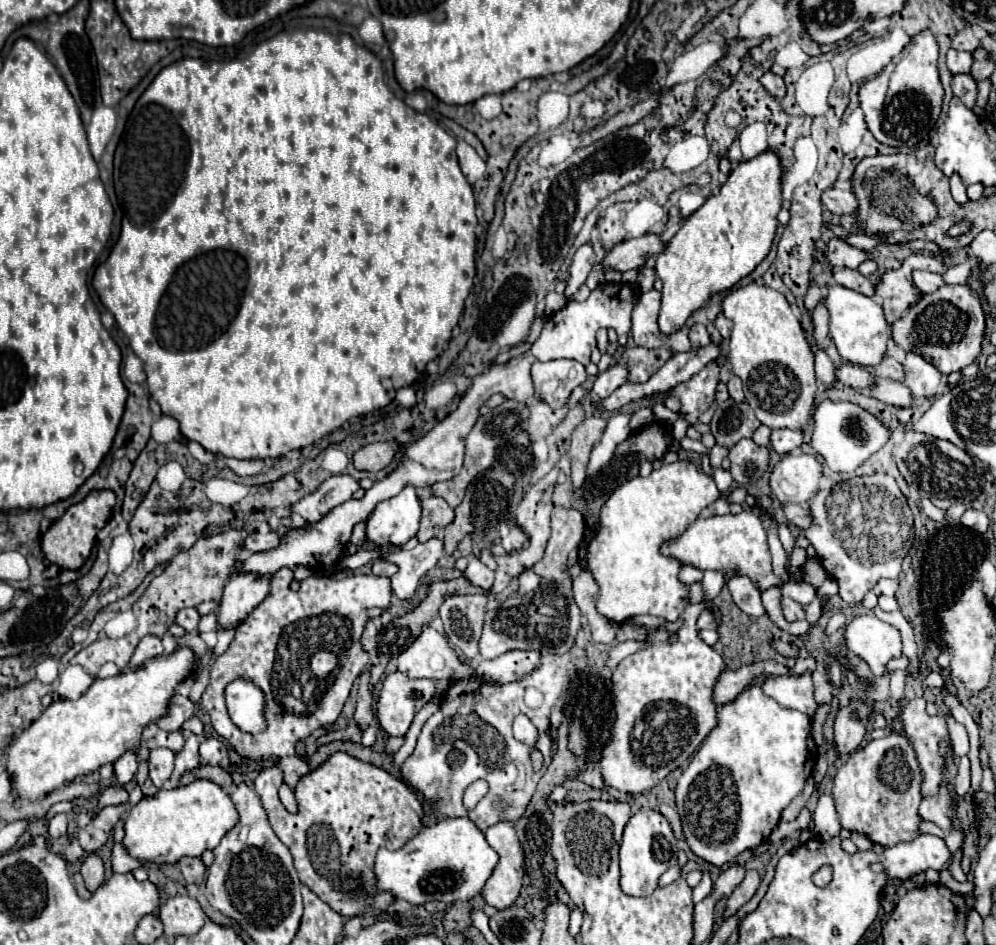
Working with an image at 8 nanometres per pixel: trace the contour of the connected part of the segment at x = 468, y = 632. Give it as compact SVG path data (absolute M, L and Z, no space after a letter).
M452 595L440 607L440 619L450 641L468 657L478 655L486 595Z

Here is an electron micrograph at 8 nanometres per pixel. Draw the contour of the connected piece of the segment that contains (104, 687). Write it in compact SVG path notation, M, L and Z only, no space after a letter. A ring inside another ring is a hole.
M184 647L166 657L150 659L136 671L94 679L90 689L76 701L54 701L8 747L6 771L12 777L12 795L34 801L66 781L70 783L106 763L114 763L122 753L134 749L140 743L142 729L166 713L176 685L194 671L194 663L192 649Z

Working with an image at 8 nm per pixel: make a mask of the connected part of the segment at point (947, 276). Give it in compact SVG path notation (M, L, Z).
M971 257L963 264L949 267L942 275L943 280L946 284L966 284L970 271L978 264L978 262L977 258Z

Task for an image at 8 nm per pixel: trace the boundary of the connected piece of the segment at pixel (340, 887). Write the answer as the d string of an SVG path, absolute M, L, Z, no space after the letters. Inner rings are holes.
M334 753L318 769L304 775L304 781L300 781L294 789L294 799L298 803L298 811L294 815L268 817L280 841L292 851L294 867L298 871L300 881L344 917L354 917L366 905L374 905L380 909L392 905L394 899L390 895L376 895L374 891L374 857L380 847L398 850L406 845L406 841L418 835L418 831L422 829L420 797L416 797L416 793L404 781L394 779L384 769L370 763L362 763L346 753ZM334 861L340 863L338 869L334 869Z

